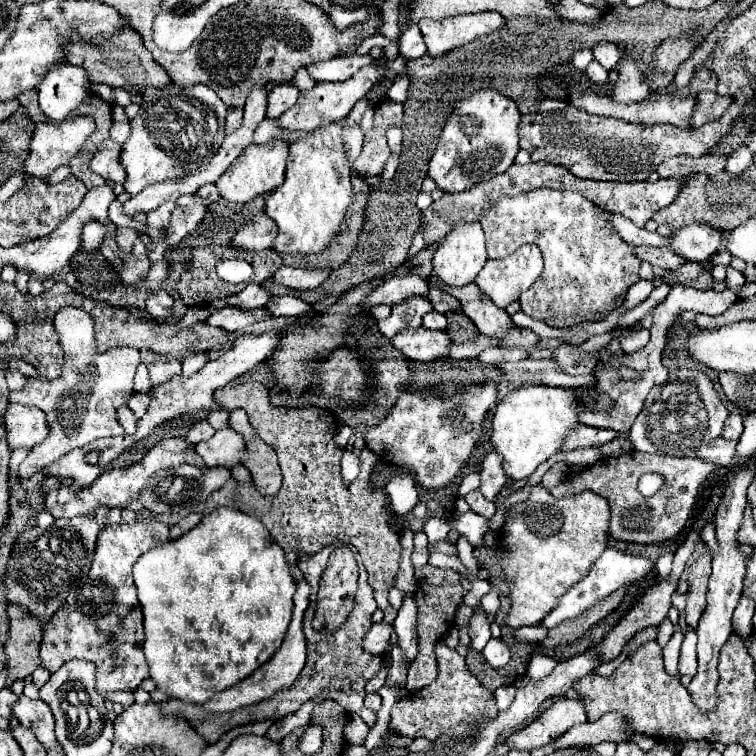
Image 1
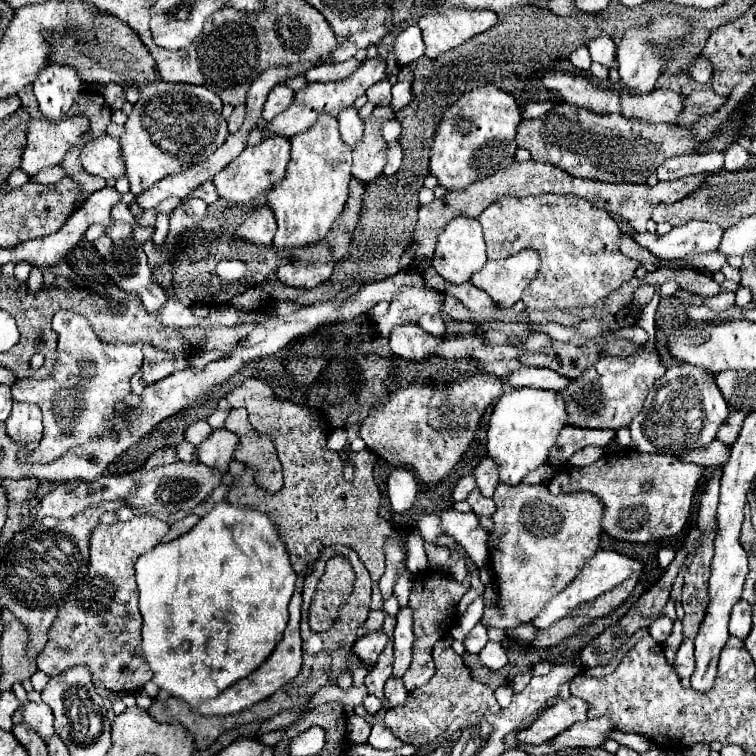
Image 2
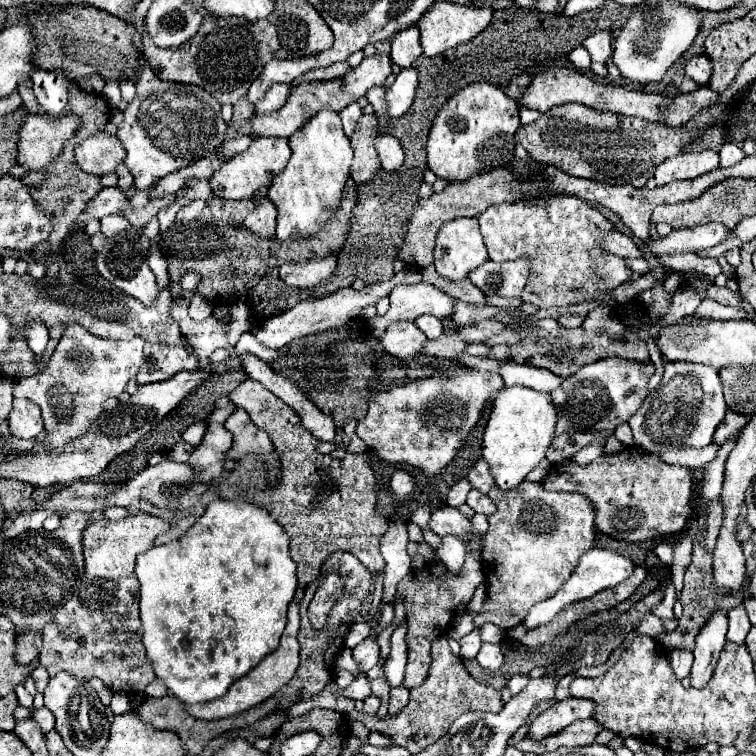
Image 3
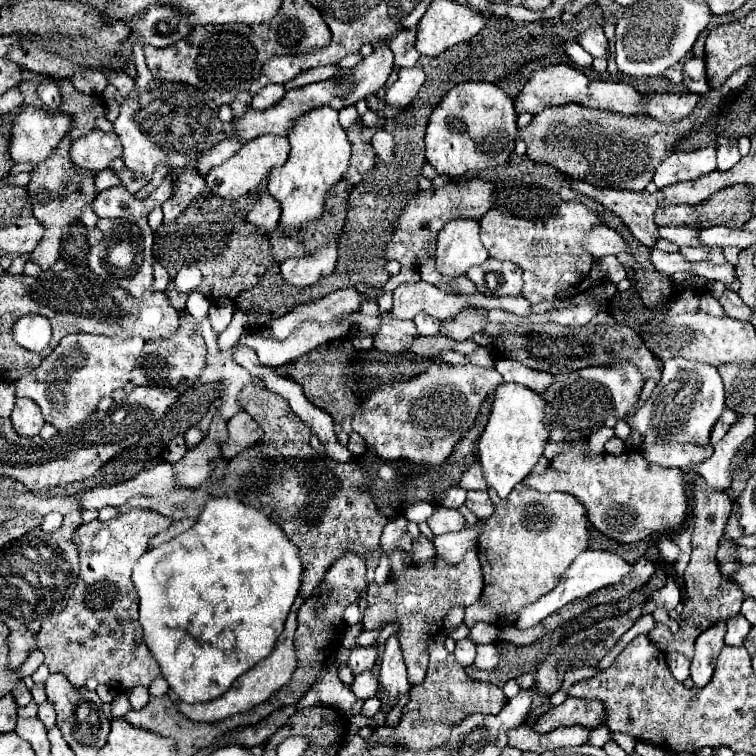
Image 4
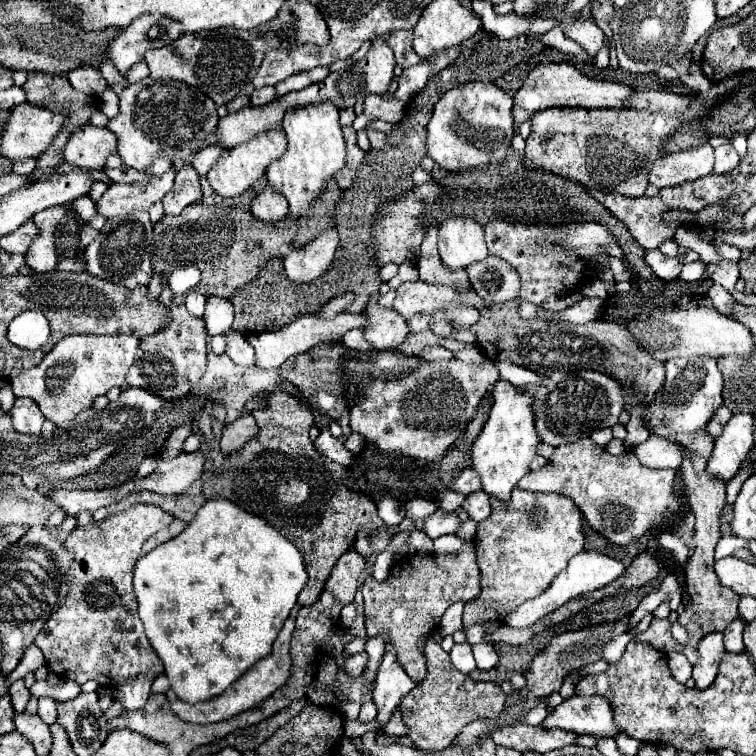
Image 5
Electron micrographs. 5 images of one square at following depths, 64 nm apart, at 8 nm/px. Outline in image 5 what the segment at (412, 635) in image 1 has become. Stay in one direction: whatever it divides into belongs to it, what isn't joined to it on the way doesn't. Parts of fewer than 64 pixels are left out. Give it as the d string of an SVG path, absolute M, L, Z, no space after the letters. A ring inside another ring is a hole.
M392 644L386 646L386 654L380 662L380 668L376 672L376 682L374 682L374 690L372 690L372 702L378 708L378 728L376 734L382 734L384 724L390 720L394 708L398 706L400 698L406 696L418 682L408 678L408 674L404 672L404 668L400 668L394 648Z

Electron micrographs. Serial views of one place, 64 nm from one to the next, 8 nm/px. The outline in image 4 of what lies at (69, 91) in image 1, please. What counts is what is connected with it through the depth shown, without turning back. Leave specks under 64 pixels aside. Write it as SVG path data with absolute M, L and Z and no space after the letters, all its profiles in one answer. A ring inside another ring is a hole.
M52 78L42 80L42 86L38 88L38 94L42 98L42 102L50 108L50 110L58 110L60 106L60 90L56 88L56 82Z

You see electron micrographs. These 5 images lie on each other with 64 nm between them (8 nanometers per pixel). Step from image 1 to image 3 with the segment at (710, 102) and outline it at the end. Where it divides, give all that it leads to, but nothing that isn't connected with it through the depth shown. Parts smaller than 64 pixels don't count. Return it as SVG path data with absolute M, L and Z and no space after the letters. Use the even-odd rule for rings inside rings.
M702 86L690 94L678 94L670 98L666 110L662 112L662 122L668 126L686 124L696 112L714 104L716 100L718 100L718 94L712 92L708 86Z

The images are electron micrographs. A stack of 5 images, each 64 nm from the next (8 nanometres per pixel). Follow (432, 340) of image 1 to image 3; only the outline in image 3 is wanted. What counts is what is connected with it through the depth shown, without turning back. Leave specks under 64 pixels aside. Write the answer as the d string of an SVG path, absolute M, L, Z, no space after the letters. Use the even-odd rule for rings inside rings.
M394 322L386 328L380 344L388 354L396 358L408 358L418 354L426 340L428 338L418 330L414 322Z

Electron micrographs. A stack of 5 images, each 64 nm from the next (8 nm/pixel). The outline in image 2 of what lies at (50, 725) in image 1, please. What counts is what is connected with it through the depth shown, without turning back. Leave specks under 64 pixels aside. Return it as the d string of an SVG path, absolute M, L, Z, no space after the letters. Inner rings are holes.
M40 702L40 704L26 704L20 708L22 710L22 716L24 716L24 722L28 722L44 740L48 740L48 736L54 734L54 716L52 716L52 710Z

